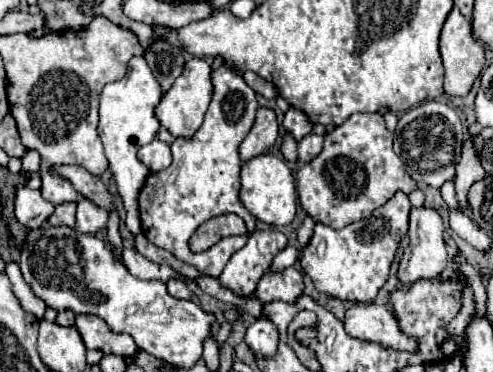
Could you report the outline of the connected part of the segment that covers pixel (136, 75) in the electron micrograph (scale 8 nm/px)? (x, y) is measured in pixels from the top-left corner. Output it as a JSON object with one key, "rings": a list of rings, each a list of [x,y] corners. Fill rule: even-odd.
{"rings":[[[133,57],[129,61],[127,75],[121,81],[109,83],[101,91],[101,103],[99,103],[99,137],[105,147],[105,155],[109,159],[109,169],[117,181],[119,195],[123,197],[123,205],[127,209],[125,225],[131,233],[141,233],[141,221],[139,221],[139,189],[143,189],[143,181],[147,181],[149,169],[137,161],[139,147],[151,143],[157,137],[159,121],[153,115],[153,109],[157,107],[161,99],[161,85],[153,77],[151,69],[147,67],[143,57]]]}

